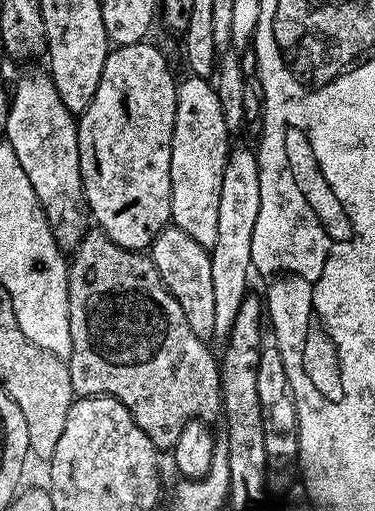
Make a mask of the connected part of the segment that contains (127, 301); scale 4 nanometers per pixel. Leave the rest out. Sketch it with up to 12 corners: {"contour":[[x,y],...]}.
{"contour":[[91,228],[68,373],[153,445],[221,405],[220,361],[151,256]]}

